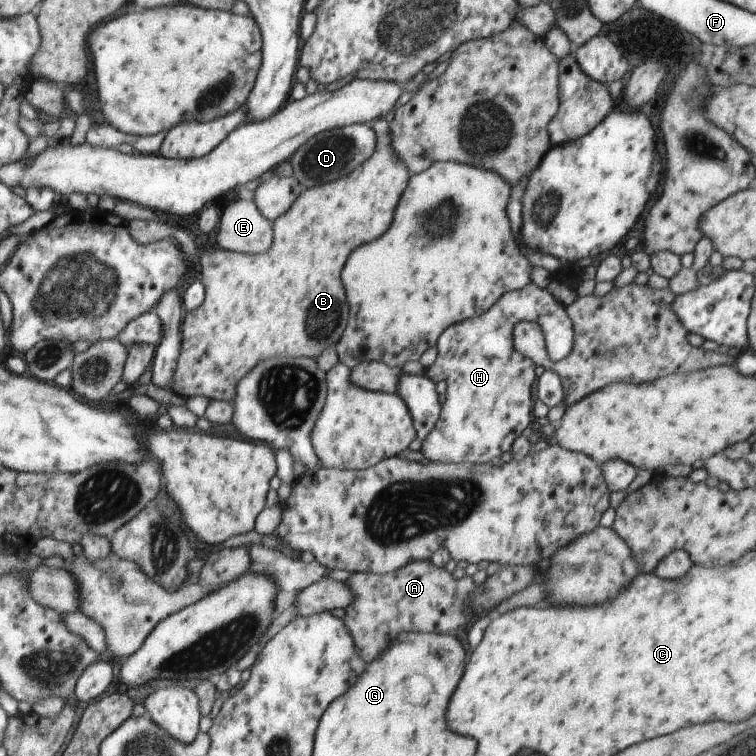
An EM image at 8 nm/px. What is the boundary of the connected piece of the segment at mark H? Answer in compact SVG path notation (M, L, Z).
M528 283L518 290L505 292L496 303L481 315L467 318L449 326L437 340L437 357L426 369L431 380L445 380L446 400L433 431L422 441L421 452L437 463L490 463L492 458L507 458L514 439L532 422L532 382L535 362L524 357L513 345L514 327L522 320L538 322L542 327L550 360L562 360L573 347L573 324L565 306L546 288Z

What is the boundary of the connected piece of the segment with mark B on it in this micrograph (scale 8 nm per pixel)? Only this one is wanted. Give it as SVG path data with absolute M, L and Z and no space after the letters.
M378 117L372 128L377 143L370 158L343 177L334 179L334 182L303 189L290 208L272 222L274 244L268 252L252 256L219 249L200 256L205 299L200 307L187 312L180 325L181 347L174 367L173 392L185 399L202 395L232 403L237 382L260 360L272 356L316 358L325 348L337 343L349 319L346 294L340 282L340 272L348 260L348 254L356 246L366 244L388 230L395 208L411 177L406 163L392 146L388 118Z

